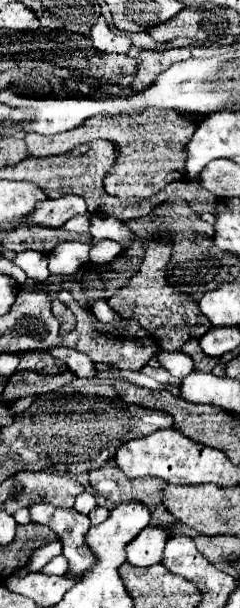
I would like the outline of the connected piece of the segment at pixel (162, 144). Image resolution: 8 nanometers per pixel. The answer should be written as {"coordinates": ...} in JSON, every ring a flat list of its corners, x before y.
{"coordinates":[[149,109,137,115,119,115,113,119,95,117,75,129,75,135,77,131,81,133,79,141,75,141,73,133,67,133,67,137,71,137,67,143,67,149,93,139,107,139,115,143,119,149,119,163,113,175,109,175,109,181,105,181,105,191,119,199,149,199,161,189,165,189,169,183,173,183,175,179,185,177,185,171,183,171,185,159,187,159,185,145,195,133,195,127,197,125,181,113,157,111,157,109]]}

